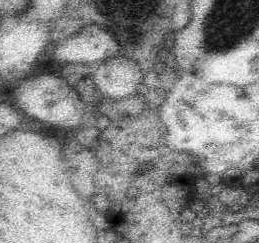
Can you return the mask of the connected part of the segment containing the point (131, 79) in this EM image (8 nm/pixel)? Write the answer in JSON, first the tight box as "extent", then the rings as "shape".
{"extent":[93,56,144,100],"shape":[[[119,56],[97,63],[93,82],[98,98],[119,100],[141,89],[144,77],[135,60]]]}

